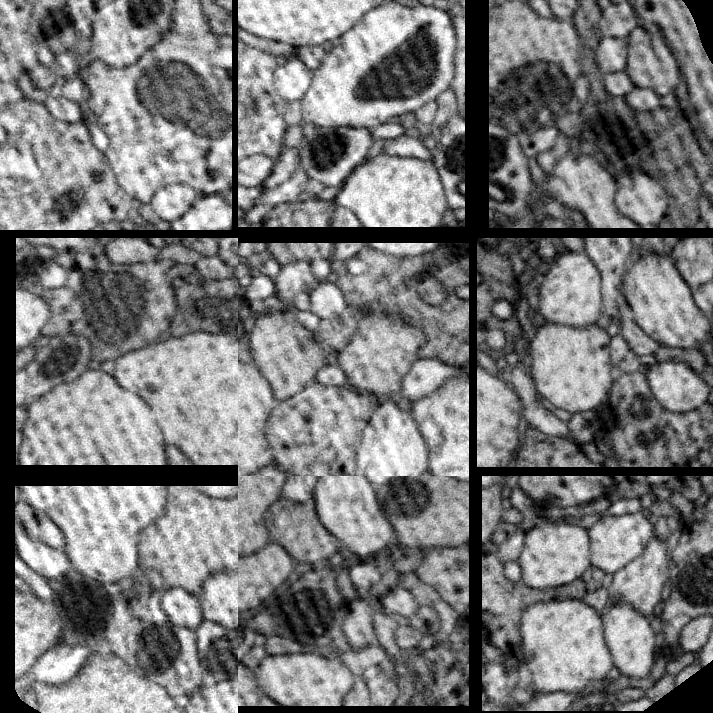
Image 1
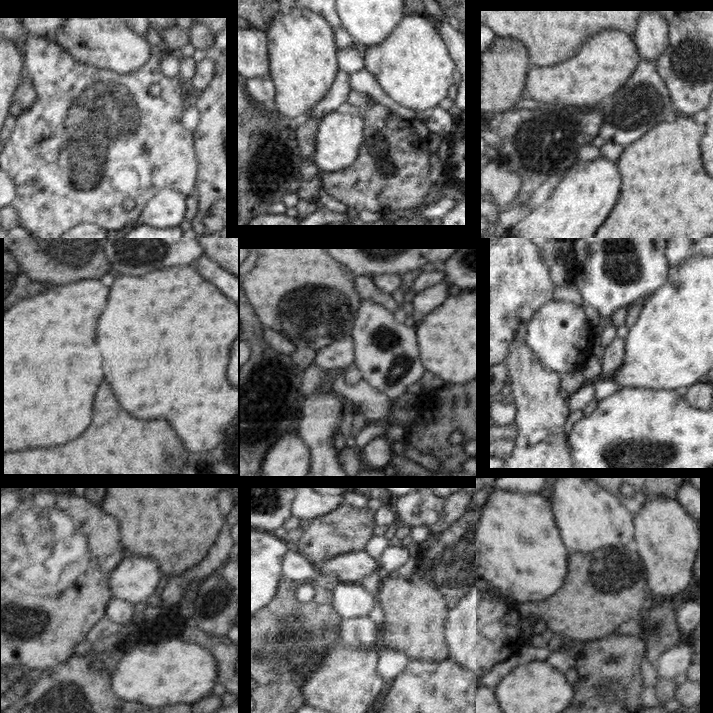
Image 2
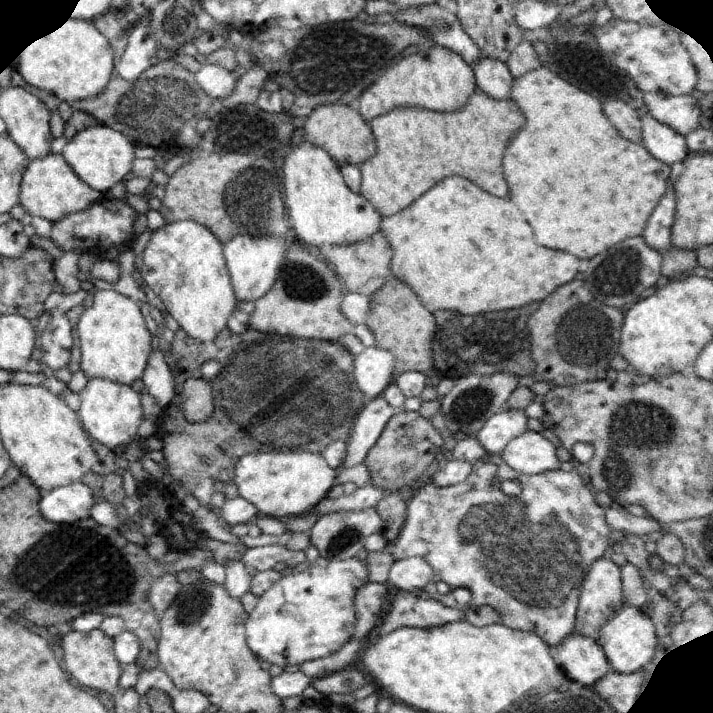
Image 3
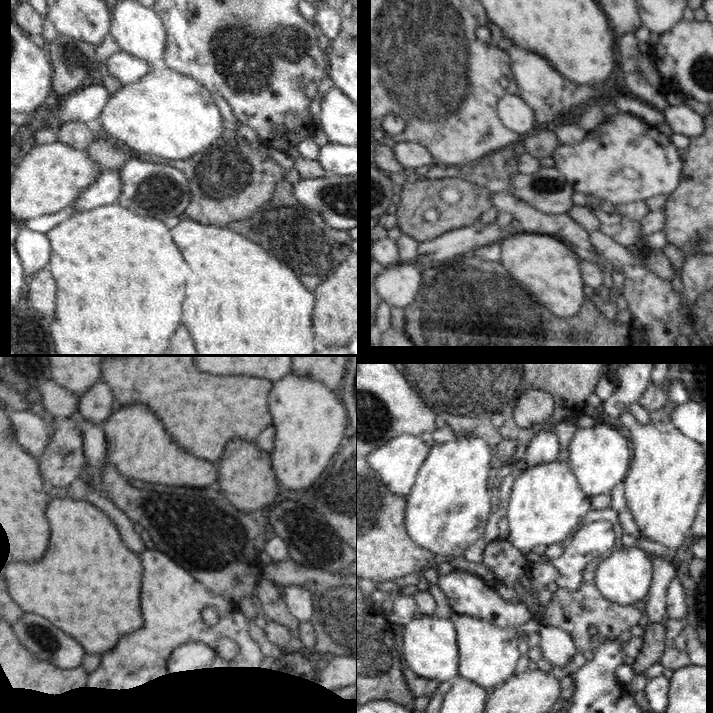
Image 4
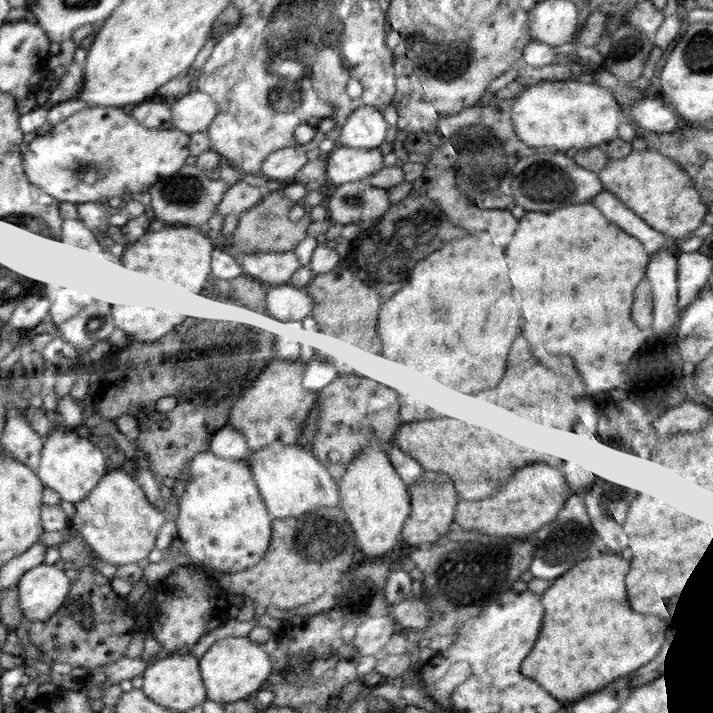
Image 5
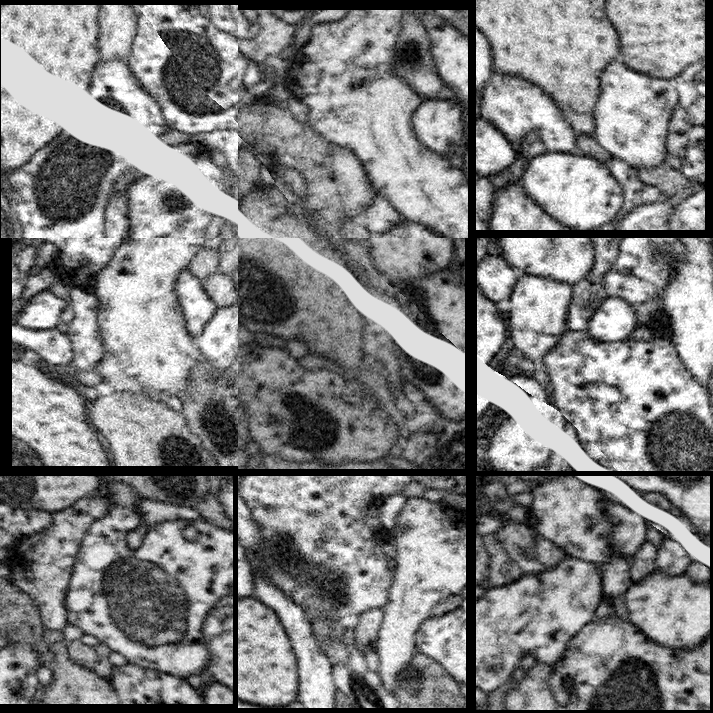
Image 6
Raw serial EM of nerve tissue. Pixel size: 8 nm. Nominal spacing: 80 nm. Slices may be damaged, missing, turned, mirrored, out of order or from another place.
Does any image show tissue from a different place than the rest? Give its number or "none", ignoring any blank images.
6

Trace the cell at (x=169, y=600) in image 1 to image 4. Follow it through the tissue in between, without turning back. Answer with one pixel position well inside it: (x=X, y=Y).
(x=97, y=404)

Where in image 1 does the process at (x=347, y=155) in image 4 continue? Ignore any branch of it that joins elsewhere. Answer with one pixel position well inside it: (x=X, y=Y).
(x=210, y=215)

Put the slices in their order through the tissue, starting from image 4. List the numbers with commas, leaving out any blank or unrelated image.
4, 3, 5, 2, 1

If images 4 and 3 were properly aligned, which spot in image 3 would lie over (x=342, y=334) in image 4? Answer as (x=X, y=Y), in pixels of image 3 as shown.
(x=386, y=302)

